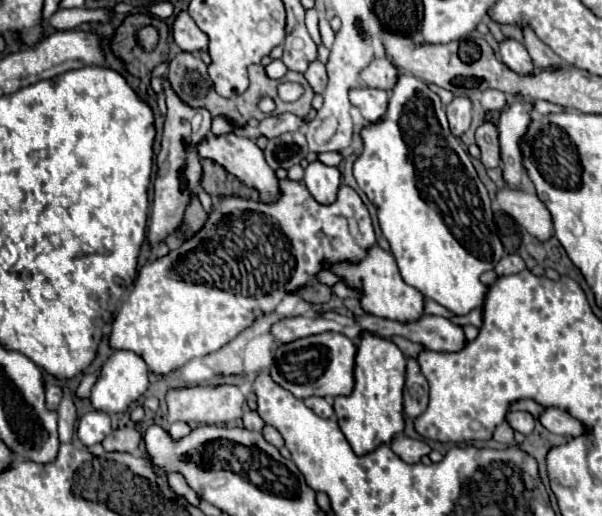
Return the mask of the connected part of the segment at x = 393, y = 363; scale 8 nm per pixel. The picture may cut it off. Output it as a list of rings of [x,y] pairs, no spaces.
[[[363,335],[355,357],[355,389],[347,397],[335,397],[333,409],[339,427],[357,455],[369,455],[381,445],[389,445],[393,437],[405,429],[403,419],[403,385],[405,355],[389,339]]]

